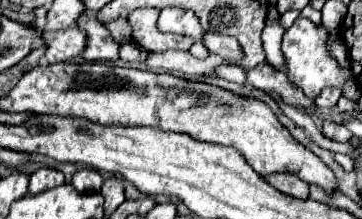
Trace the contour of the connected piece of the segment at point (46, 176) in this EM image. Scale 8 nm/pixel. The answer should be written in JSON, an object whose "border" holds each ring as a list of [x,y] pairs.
{"border":[[[41,168],[37,172],[31,174],[31,182],[29,182],[29,194],[39,194],[43,190],[61,186],[65,182],[63,172],[55,170],[55,168]]]}

